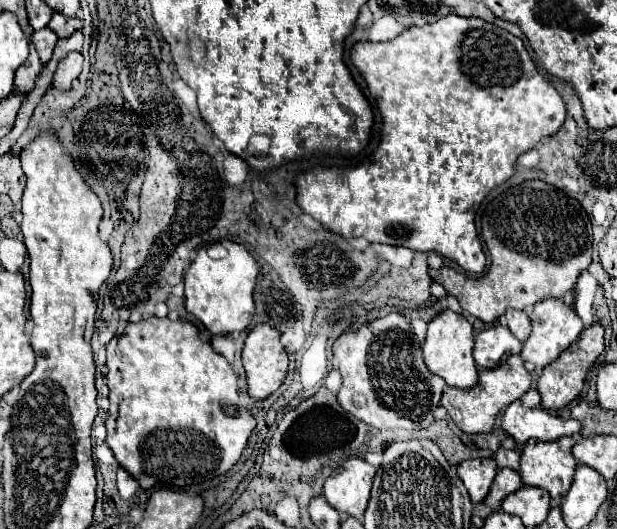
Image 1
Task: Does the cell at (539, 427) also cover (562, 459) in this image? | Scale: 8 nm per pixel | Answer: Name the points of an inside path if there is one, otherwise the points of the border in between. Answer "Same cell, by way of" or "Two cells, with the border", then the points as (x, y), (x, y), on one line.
Two cells, with the border (521, 447), (532, 439), (541, 440), (541, 442), (552, 442), (553, 440), (558, 440), (564, 437), (572, 437)

